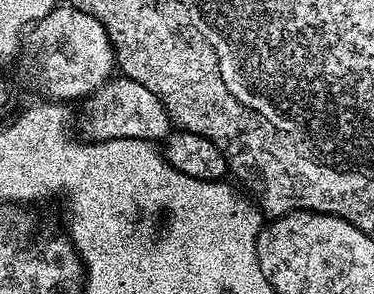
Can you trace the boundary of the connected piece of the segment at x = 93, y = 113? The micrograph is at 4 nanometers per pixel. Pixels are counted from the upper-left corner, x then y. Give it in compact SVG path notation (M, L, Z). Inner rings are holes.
M125 75L115 76L107 81L101 89L86 97L84 104L86 114L82 117L81 136L91 143L128 139L158 143L169 137L172 132L170 112L160 103L160 99L156 99L156 95L148 91L148 87Z

